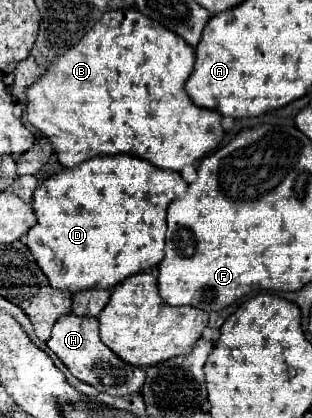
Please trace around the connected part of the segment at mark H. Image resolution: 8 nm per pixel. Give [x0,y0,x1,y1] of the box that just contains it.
[46,314,146,396]

